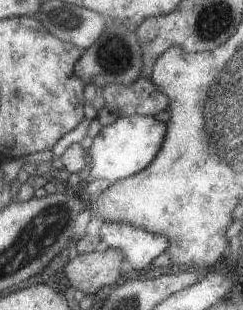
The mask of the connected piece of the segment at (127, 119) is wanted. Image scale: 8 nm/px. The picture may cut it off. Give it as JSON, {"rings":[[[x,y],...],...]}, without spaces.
{"rings":[[[131,114],[117,117],[113,123],[101,126],[88,149],[89,179],[103,178],[112,183],[143,170],[157,156],[165,133],[166,123],[161,122],[156,115]]]}

